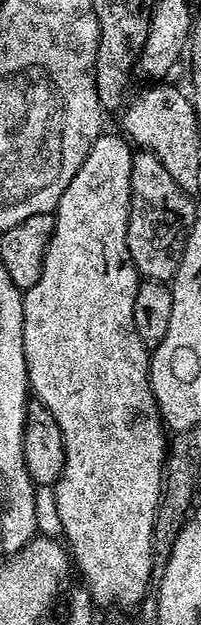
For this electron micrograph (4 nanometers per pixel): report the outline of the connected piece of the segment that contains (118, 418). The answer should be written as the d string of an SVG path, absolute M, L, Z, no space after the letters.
M109 133L99 135L98 140L92 145L92 149L88 149L88 157L84 157L84 165L80 165L80 169L76 169L76 177L72 177L72 181L68 181L68 189L64 189L64 193L60 197L60 201L56 208L56 214L54 215L54 232L52 233L50 244L46 250L44 269L40 273L40 281L36 281L36 285L25 288L22 297L22 312L24 313L24 361L26 362L26 372L30 378L30 389L33 398L37 400L37 402L43 403L48 409L48 413L52 413L52 417L56 417L56 425L60 425L62 436L64 437L64 473L58 478L58 482L53 486L54 492L56 493L56 509L60 512L60 523L62 525L64 543L68 548L69 554L72 556L73 562L76 564L76 571L79 571L79 573L82 574L83 580L81 579L81 582L84 584L86 590L89 591L91 599L94 600L99 608L110 607L106 609L126 609L122 607L137 608L142 600L147 598L149 591L146 590L148 590L149 587L151 590L152 579L150 583L150 574L152 574L154 570L156 571L156 564L154 562L154 542L152 541L152 533L154 532L154 514L158 508L158 498L162 495L162 480L164 478L164 468L168 454L168 431L163 424L162 415L158 411L156 397L150 388L151 352L144 345L144 341L140 341L140 337L136 333L134 322L132 321L132 304L136 302L136 289L140 282L140 276L136 269L136 265L128 253L128 241L126 240L126 234L128 233L128 213L130 212L130 186L132 185L132 161L134 160L134 151L132 150L131 144L127 142L121 134L118 135L109 135Z

